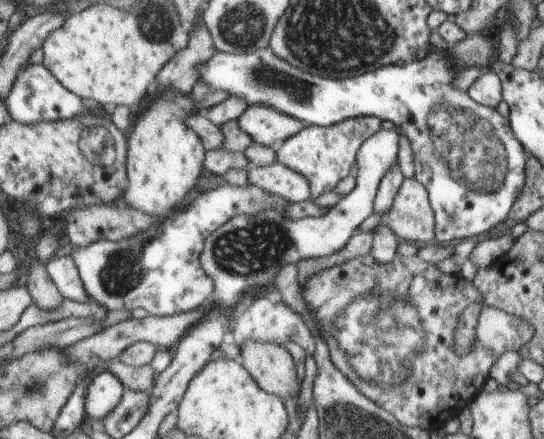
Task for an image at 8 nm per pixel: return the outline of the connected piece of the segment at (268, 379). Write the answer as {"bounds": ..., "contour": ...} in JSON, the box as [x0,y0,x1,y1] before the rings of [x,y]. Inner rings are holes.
{"bounds":[240,341,300,404],"contour":[[[245,341],[240,346],[243,366],[249,371],[257,385],[267,393],[279,395],[291,404],[291,397],[300,392],[300,376],[296,372],[293,355],[284,345]]]}

